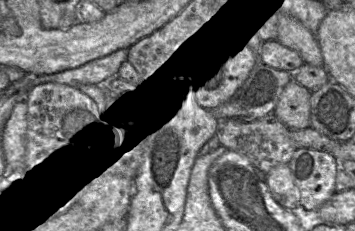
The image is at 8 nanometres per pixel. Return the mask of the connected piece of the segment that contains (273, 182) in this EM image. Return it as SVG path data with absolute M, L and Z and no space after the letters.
M288 164L273 167L265 175L265 181L272 197L278 204L290 211L301 211L298 189Z

